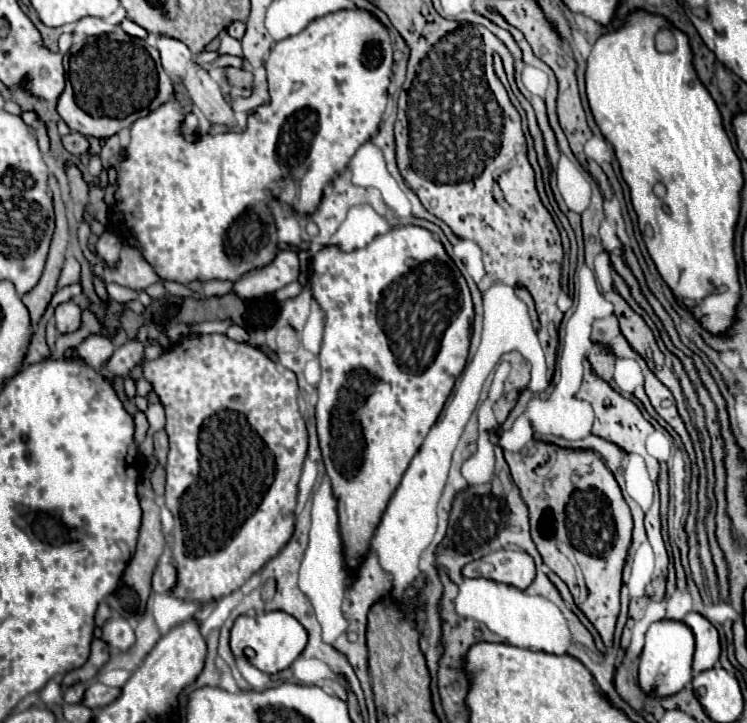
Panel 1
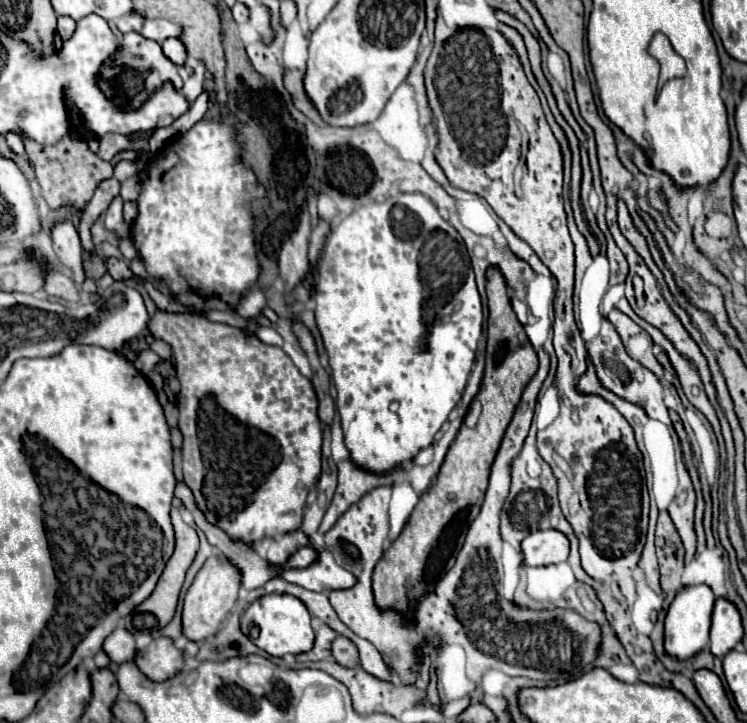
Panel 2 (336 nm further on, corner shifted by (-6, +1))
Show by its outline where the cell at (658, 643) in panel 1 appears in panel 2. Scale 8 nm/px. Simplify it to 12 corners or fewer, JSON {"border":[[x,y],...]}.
{"border":[[683,587],[665,617],[665,651],[707,649],[713,591]]}

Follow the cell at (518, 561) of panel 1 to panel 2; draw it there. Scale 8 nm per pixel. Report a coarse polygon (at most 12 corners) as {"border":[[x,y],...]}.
{"border":[[553,529],[523,539],[523,565],[555,565],[567,559],[569,541]]}

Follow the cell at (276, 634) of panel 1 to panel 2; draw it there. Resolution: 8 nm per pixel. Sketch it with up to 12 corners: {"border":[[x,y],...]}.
{"border":[[265,595],[243,633],[273,657],[313,647],[311,615],[293,595]]}

